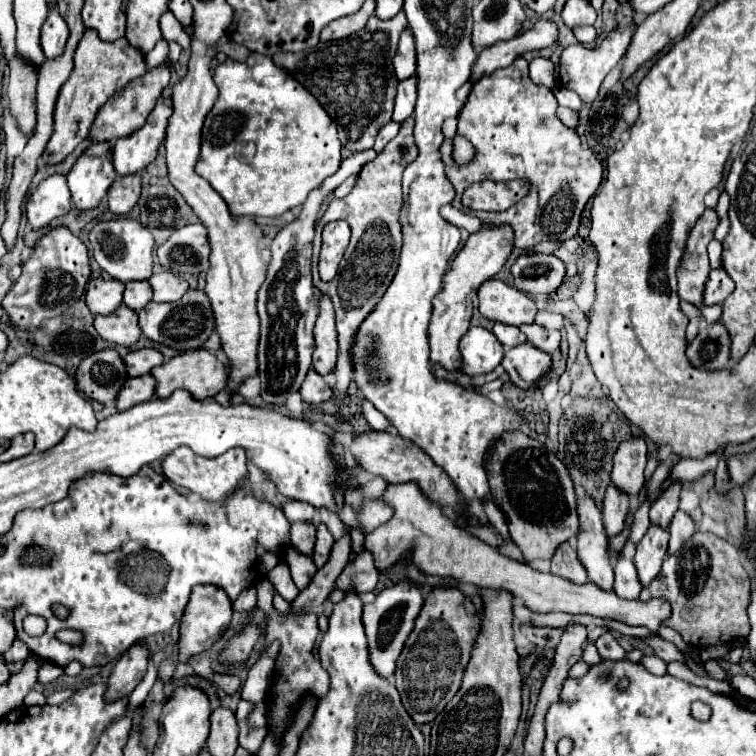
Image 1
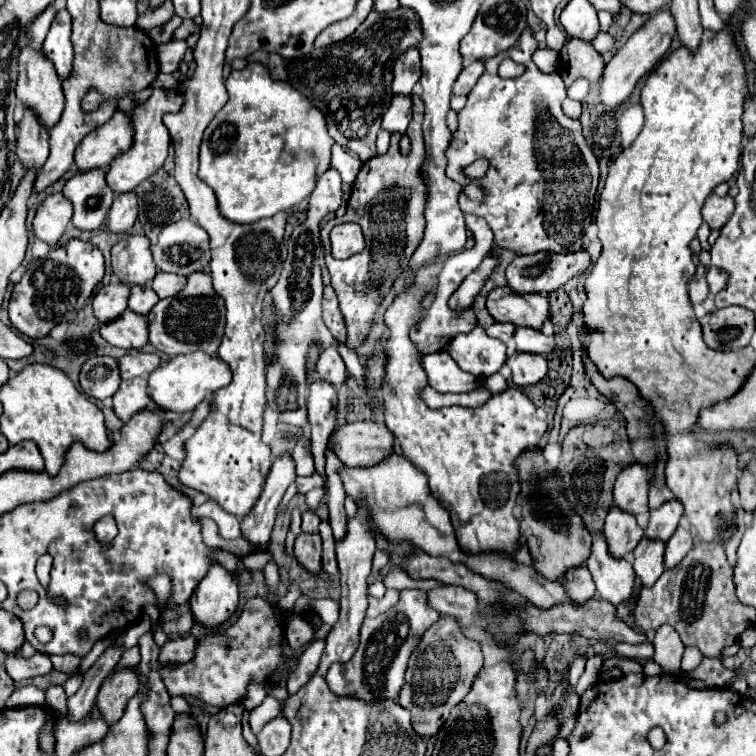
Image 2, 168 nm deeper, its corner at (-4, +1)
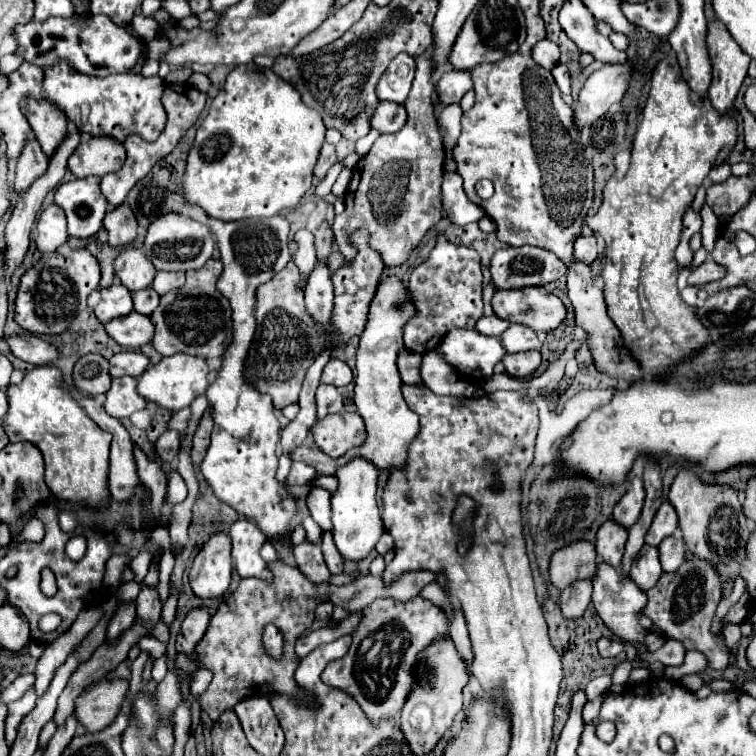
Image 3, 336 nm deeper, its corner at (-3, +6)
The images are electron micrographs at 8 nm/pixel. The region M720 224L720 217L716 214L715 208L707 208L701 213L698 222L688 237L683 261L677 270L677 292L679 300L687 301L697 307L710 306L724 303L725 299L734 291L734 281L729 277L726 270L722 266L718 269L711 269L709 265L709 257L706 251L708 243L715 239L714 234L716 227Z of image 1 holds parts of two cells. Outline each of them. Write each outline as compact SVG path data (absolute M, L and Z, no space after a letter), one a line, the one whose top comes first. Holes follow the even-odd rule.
M707 208L688 237L683 261L677 270L677 292L679 300L703 307L703 294L711 268L706 251L708 243L715 239L720 217L715 208Z
M722 266L711 269L708 274L703 294L703 306L724 303L725 299L734 291L734 281Z

